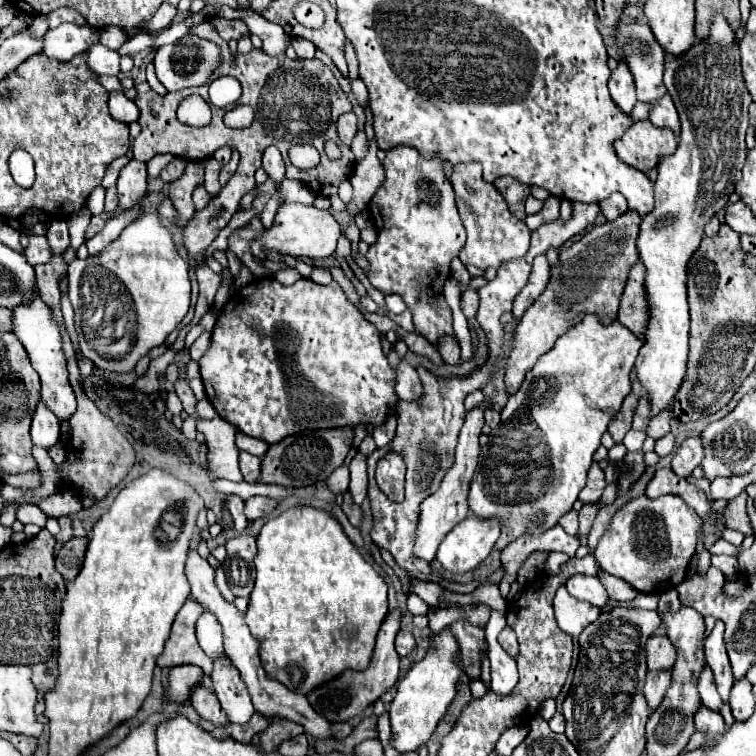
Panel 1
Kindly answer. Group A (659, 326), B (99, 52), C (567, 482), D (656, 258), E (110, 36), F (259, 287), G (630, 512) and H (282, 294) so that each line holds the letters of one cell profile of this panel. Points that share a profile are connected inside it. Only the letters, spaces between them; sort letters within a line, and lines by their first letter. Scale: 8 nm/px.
A D
B
C
E
F H
G

